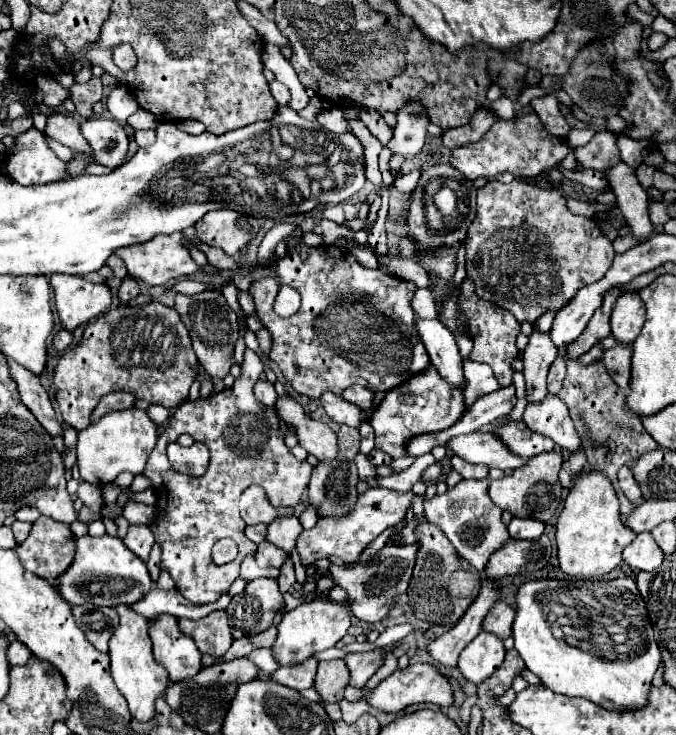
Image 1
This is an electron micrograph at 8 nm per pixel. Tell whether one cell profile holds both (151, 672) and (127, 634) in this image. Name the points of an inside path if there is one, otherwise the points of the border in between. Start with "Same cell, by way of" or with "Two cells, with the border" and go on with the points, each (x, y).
Same cell, by way of (131, 657)

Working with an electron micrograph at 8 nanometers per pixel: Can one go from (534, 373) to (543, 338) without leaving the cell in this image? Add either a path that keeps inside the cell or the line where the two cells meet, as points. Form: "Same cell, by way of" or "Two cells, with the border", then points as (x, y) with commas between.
Same cell, by way of (541, 350)

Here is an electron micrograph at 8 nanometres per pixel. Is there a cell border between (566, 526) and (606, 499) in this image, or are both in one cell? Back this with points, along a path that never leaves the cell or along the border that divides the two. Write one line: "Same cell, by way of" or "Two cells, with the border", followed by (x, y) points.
Same cell, by way of (589, 517)

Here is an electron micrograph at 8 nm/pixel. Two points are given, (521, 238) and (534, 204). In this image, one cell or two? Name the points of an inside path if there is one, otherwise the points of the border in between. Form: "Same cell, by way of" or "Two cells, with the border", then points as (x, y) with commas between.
Same cell, by way of (523, 232)

